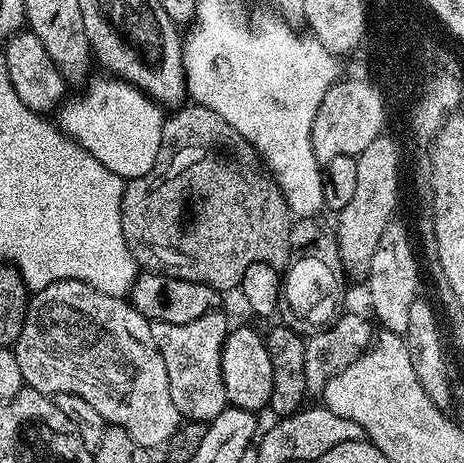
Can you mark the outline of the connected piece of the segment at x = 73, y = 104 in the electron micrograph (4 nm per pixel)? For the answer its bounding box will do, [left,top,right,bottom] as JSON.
[56,74,164,181]

